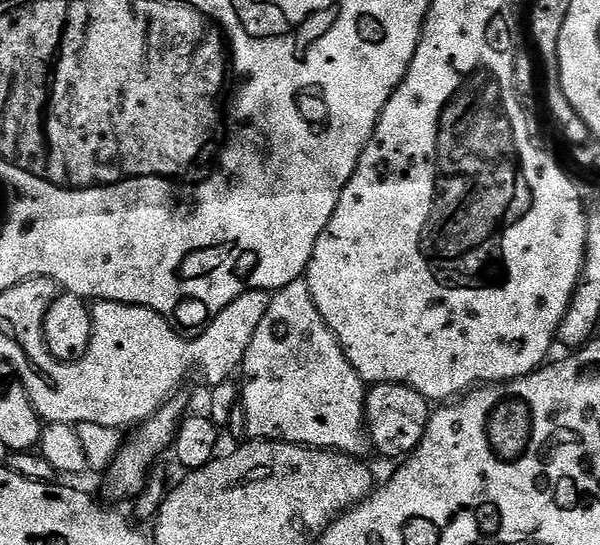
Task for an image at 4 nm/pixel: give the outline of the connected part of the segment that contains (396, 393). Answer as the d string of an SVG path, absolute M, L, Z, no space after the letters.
M371 385L365 394L363 419L370 448L383 457L406 458L421 443L432 406L421 394L404 385Z

